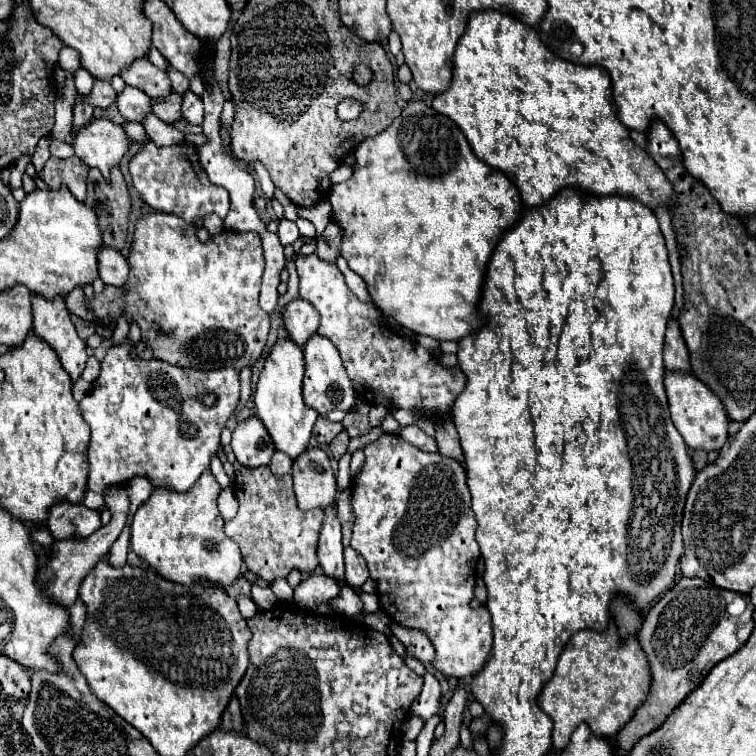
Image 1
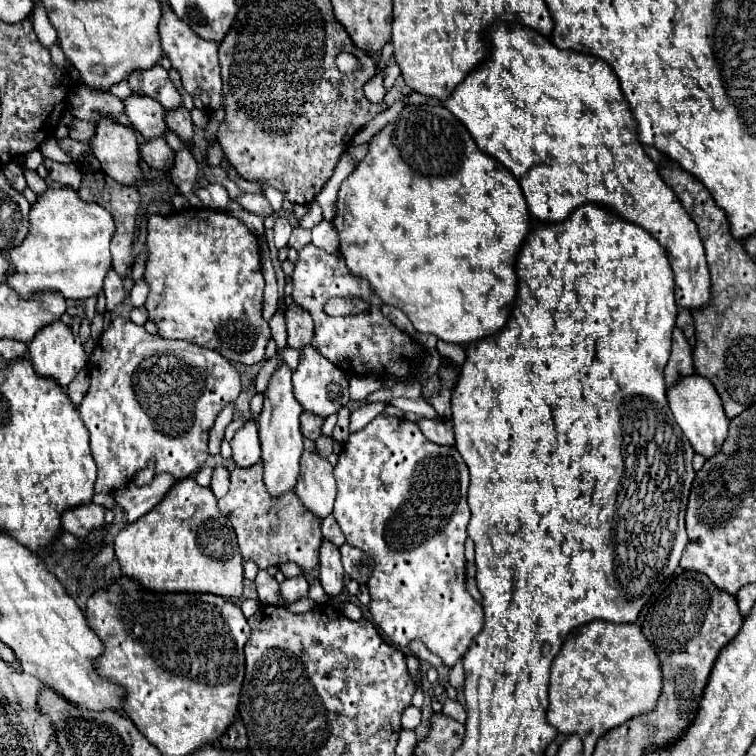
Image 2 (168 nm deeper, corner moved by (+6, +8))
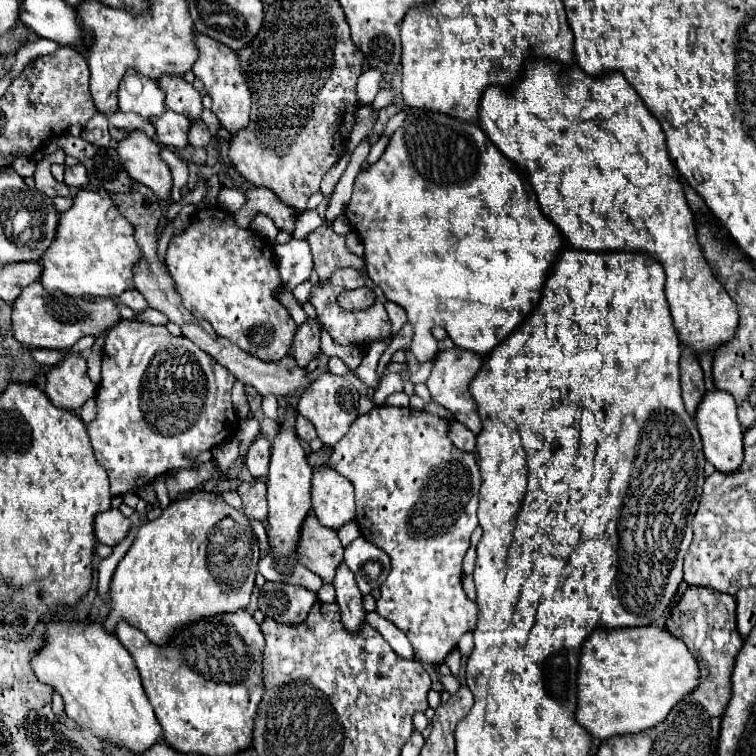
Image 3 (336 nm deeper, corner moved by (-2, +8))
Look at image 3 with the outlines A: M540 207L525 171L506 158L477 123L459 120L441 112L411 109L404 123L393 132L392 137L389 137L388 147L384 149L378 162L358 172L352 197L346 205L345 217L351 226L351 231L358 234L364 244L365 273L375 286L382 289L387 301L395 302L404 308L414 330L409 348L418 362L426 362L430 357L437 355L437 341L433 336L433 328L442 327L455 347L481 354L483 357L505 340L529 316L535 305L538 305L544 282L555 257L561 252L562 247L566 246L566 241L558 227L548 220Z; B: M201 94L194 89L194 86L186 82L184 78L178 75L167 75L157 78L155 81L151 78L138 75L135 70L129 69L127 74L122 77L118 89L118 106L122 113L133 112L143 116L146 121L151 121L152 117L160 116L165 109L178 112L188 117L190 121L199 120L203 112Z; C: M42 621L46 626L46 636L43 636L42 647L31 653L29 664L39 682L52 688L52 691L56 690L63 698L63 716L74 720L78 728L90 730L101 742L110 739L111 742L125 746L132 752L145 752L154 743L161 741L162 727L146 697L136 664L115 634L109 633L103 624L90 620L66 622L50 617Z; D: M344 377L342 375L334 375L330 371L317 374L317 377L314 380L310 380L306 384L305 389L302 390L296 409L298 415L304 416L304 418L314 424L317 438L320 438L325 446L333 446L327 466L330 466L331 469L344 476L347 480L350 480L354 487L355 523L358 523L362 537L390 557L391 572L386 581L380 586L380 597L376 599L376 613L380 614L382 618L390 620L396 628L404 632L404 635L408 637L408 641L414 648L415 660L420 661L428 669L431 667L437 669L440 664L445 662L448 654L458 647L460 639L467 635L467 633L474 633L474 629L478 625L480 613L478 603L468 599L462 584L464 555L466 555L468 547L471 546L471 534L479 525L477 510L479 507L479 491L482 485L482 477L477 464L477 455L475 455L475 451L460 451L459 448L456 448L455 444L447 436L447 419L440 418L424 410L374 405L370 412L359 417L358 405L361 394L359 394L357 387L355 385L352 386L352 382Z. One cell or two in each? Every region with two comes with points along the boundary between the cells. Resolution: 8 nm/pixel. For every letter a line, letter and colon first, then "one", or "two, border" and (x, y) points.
A: one
B: two, border (154, 81), (164, 96), (163, 104), (165, 108)
C: one
D: two, border (358, 416), (347, 432), (333, 447)

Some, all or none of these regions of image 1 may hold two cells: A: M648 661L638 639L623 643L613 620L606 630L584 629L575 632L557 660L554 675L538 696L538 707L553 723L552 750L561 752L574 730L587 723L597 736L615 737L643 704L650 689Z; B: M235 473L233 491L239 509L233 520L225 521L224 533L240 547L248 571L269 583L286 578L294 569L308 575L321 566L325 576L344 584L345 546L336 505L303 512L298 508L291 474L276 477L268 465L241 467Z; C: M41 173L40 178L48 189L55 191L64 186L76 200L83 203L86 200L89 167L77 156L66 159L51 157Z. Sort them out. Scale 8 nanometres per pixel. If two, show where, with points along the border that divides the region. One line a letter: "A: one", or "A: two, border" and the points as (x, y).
A: one
B: two, border (323, 509), (323, 519), (316, 545), (316, 557), (319, 565)
C: one

